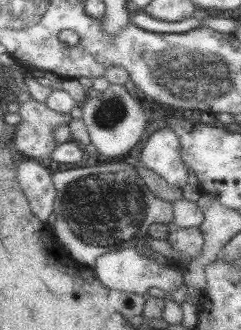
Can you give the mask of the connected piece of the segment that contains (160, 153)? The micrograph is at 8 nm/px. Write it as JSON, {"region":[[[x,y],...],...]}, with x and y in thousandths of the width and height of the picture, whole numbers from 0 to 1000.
{"region":[[[689,391],[635,400],[589,442],[573,491],[635,515],[680,552],[759,570],[780,524],[747,482],[747,436],[730,409]]]}

